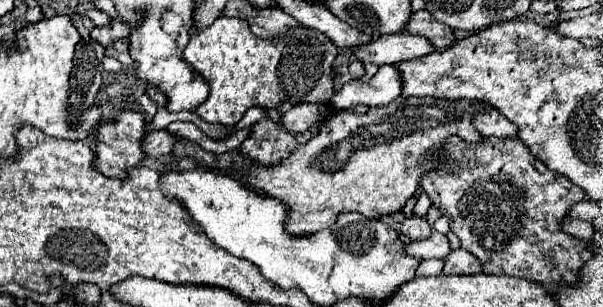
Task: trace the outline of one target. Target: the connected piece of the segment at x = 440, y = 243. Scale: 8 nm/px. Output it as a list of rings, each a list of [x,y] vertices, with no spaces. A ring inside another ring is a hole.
[[[432,232],[430,238],[426,240],[416,240],[416,242],[410,242],[404,246],[404,250],[410,254],[410,256],[416,256],[416,258],[424,259],[445,259],[449,252],[449,241],[444,234],[438,234],[438,232]]]

